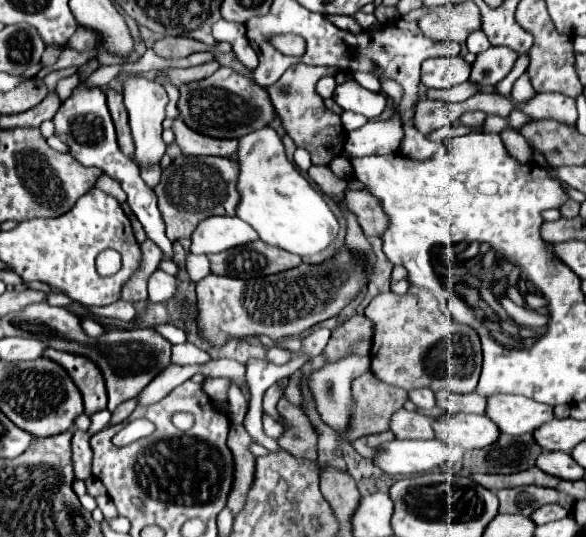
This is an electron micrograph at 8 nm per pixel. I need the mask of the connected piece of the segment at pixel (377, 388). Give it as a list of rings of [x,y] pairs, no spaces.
[[[365,372],[357,380],[353,380],[351,390],[357,402],[355,422],[347,432],[341,434],[341,438],[349,442],[361,436],[387,432],[391,416],[409,400],[403,388],[383,384],[371,372]]]

